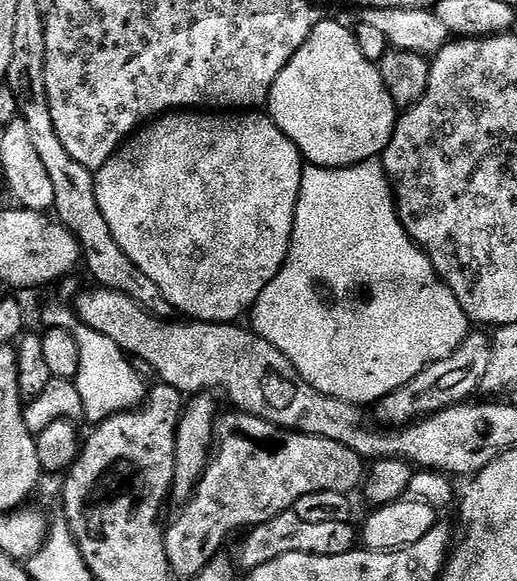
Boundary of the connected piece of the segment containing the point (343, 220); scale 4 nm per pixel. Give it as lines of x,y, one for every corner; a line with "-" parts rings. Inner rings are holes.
379,160
364,161
360,165
351,165
345,169
323,169
321,165
308,165
302,175
300,198
296,204
296,218
292,228
292,242
288,248
288,257
284,266
274,275
274,279
262,291
264,297
264,325
268,325
270,343
276,341
274,347
280,345
282,351
294,363
294,367
322,395
330,395
334,399
349,401
351,405
371,406
382,400
390,391
410,383
426,366
434,361
441,361
451,356
470,332
468,316
462,311
458,299
448,290
444,280
437,275
430,259
424,250
416,246
405,231
396,210
396,198
392,191
392,183
388,173

